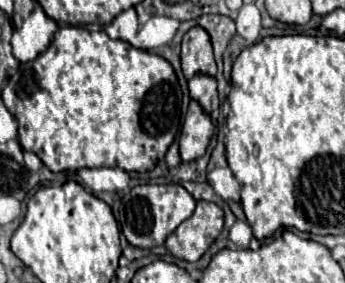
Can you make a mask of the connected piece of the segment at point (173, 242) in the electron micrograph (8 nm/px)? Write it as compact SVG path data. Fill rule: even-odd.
M198 201L196 211L168 239L166 249L184 261L198 261L216 241L224 225L224 213L216 203Z

